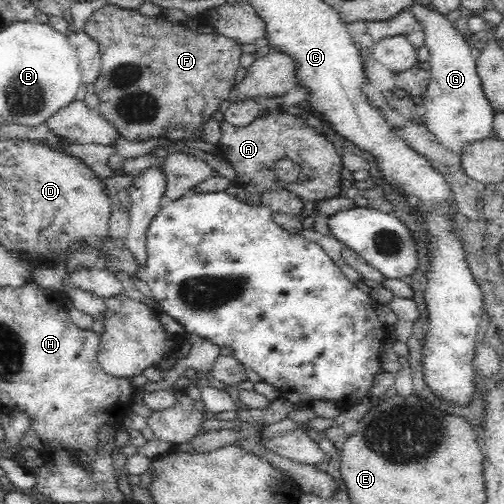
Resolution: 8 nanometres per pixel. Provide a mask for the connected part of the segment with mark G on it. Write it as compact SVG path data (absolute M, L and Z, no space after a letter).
M414 2L409 10L421 25L423 46L428 49L431 66L431 78L423 95L424 125L435 137L435 142L461 156L468 144L489 138L496 114L481 88L481 79L475 69L476 54L446 15L422 2Z

